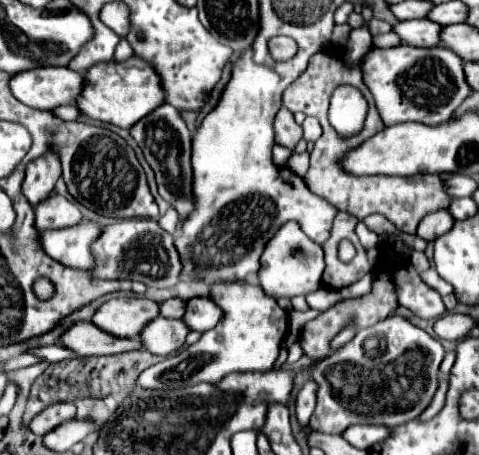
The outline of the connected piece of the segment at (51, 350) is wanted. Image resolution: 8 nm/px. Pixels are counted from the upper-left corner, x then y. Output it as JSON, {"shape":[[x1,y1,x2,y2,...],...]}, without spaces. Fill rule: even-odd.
{"shape":[[47,345,47,347,31,347,27,349,27,353,33,353,35,357,43,359,43,361,61,361,61,359,67,359,67,357,75,357,75,353,71,353,69,349,61,347,61,345]]}

